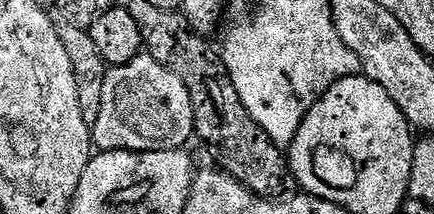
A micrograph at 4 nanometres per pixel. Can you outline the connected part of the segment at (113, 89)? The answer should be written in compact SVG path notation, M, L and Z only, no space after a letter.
M140 53L132 61L110 67L102 79L102 100L98 103L98 120L92 123L92 143L104 151L176 151L195 138L192 97L186 86L151 55Z

